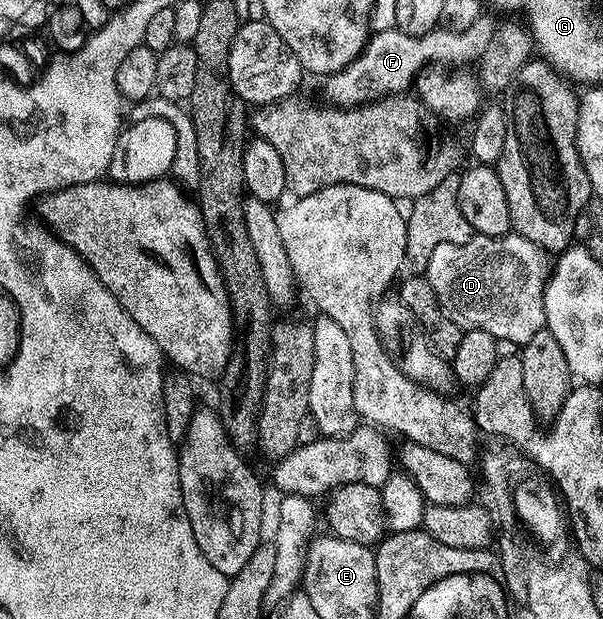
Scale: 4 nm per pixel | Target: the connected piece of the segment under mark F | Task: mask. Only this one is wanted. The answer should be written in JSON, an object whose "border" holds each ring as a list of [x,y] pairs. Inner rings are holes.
{"border":[[[480,16],[464,30],[436,28],[428,34],[409,36],[394,28],[379,28],[367,39],[367,47],[358,54],[344,70],[326,75],[322,79],[323,94],[335,108],[366,106],[391,94],[401,94],[412,89],[413,83],[428,69],[430,62],[440,62],[443,68],[463,68],[466,62],[478,63],[481,52],[485,52],[493,36],[496,19]],[[412,81],[412,82],[411,82]]]}

